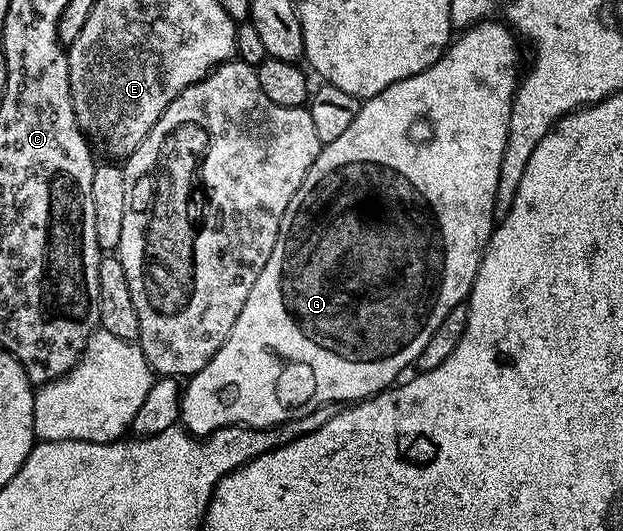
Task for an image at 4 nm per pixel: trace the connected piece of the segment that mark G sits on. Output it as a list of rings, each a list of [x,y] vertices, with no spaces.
[[[486,18],[469,25],[439,59],[427,66],[427,70],[411,78],[403,78],[364,101],[359,114],[355,114],[355,122],[347,126],[346,132],[339,134],[335,142],[322,147],[315,162],[311,162],[311,170],[307,170],[307,178],[303,178],[303,186],[295,190],[295,198],[291,198],[291,206],[287,206],[283,214],[275,250],[271,250],[267,266],[259,270],[259,278],[255,278],[255,286],[251,286],[251,294],[247,294],[247,302],[243,302],[243,310],[239,310],[239,318],[235,318],[231,334],[227,334],[223,346],[219,346],[211,362],[207,362],[207,366],[203,366],[203,370],[194,376],[188,377],[184,385],[180,423],[185,431],[204,438],[215,430],[229,428],[233,424],[239,424],[242,428],[276,428],[292,420],[304,421],[305,416],[319,411],[324,404],[341,406],[346,402],[368,400],[390,387],[408,364],[409,367],[416,365],[419,354],[423,354],[423,346],[427,346],[431,334],[439,330],[439,322],[443,322],[455,306],[466,303],[485,247],[489,244],[489,235],[495,227],[495,190],[499,186],[501,163],[509,141],[513,96],[519,83],[517,63],[521,56],[517,53],[518,37],[508,23],[500,24],[493,19]]]

